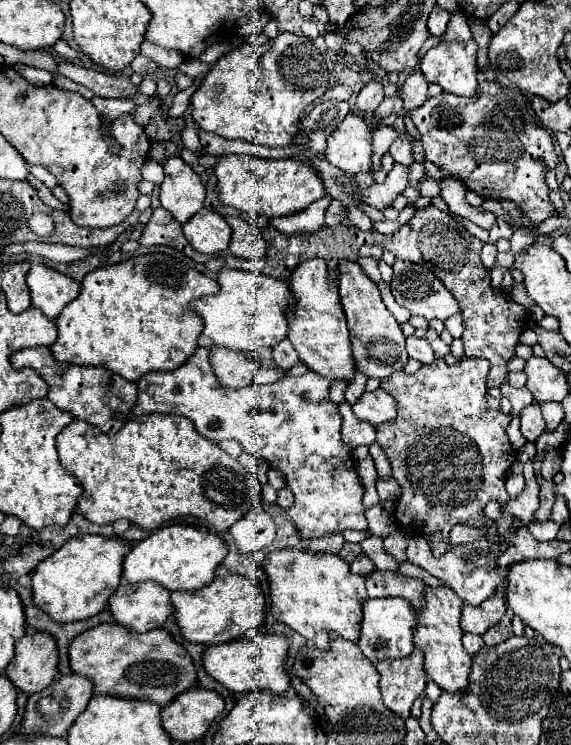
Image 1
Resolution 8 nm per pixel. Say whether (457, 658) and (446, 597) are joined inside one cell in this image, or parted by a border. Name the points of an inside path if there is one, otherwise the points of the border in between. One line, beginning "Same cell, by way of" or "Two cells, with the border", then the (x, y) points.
Same cell, by way of (450, 620)

